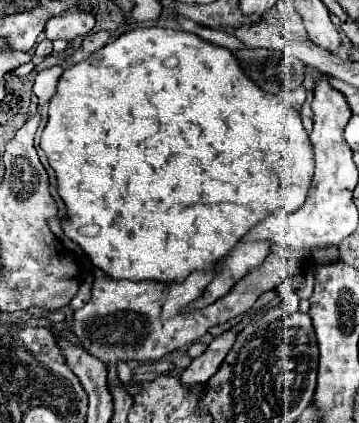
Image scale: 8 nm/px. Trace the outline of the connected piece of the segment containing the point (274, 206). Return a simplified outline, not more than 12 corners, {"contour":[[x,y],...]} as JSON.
{"contour":[[143,26],[67,68],[39,146],[111,278],[267,257],[299,112]]}

